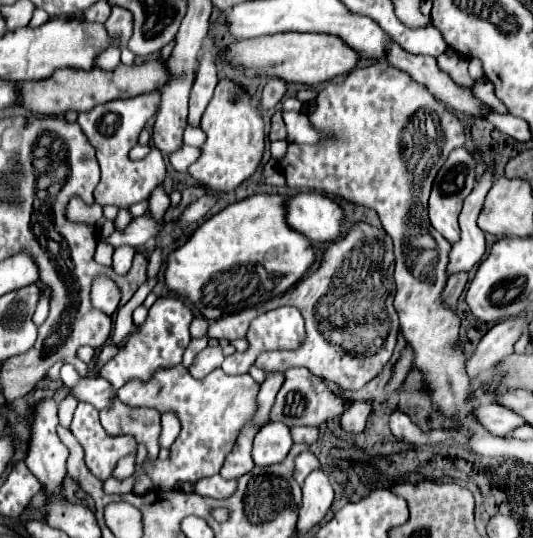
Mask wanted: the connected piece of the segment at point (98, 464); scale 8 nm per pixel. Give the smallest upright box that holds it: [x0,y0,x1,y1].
[88,409,136,481]

